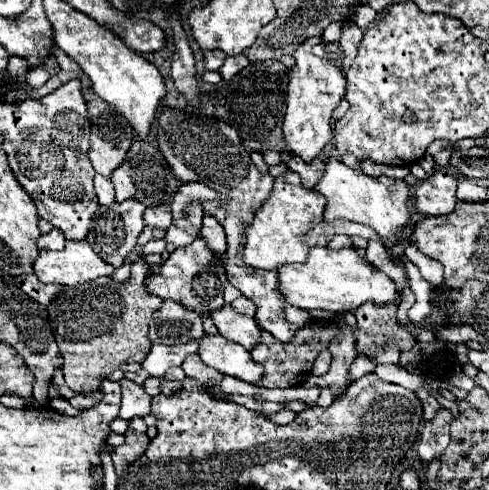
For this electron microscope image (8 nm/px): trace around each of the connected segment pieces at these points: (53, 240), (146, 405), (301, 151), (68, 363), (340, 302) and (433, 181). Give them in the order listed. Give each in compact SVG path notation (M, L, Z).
M52 229L50 233L46 233L38 239L38 249L56 249L58 251L64 247L64 243L66 243L64 235L58 229Z
M120 379L122 385L122 405L120 405L120 417L122 419L134 419L134 417L144 417L150 413L150 405L152 405L152 397L144 391L142 385L128 381L128 379Z
M320 37L306 39L294 53L296 65L288 73L288 101L284 117L284 141L290 155L298 155L302 161L314 161L318 153L332 139L332 111L344 99L346 79L342 77L342 61L326 61L312 55L312 47L320 43Z
M140 257L132 263L132 275L128 281L114 283L110 277L98 277L94 283L64 287L64 291L50 303L48 315L64 359L62 371L66 385L74 393L90 395L114 369L126 363L142 363L146 359L152 347L148 339L148 323L162 303L162 299L146 291L146 271L146 259Z
M314 247L308 253L304 263L290 263L278 269L280 275L280 291L284 293L286 301L294 307L302 309L322 309L332 315L350 311L354 313L362 303L370 301L374 305L400 305L402 303L402 289L378 267L368 263L360 257L352 247L332 251L328 247Z
M436 169L414 189L414 207L422 215L446 215L456 205L456 177L446 169Z

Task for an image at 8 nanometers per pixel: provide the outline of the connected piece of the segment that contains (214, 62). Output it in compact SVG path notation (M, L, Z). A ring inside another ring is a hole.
M212 49L212 51L204 51L204 67L208 71L218 71L222 67L226 59L226 53L222 53L222 49Z

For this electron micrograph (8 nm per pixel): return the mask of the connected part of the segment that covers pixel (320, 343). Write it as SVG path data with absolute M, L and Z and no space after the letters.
M310 321L288 343L280 343L278 339L274 339L270 333L264 331L262 333L262 341L250 351L252 359L258 361L260 365L264 365L264 371L266 371L262 381L258 381L256 385L260 385L260 387L292 387L292 385L302 385L306 381L306 377L310 375L312 363L318 357L318 353L328 349L330 341L334 337L338 337L338 333L342 333L342 327L336 321Z

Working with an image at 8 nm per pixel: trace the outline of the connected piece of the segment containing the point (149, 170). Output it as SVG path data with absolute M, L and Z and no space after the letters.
M132 141L132 147L124 159L124 163L114 171L112 175L112 183L116 187L116 201L128 201L128 199L136 199L140 203L144 203L146 207L154 207L160 203L172 203L174 193L178 191L180 181L174 177L170 165L166 165L166 159L162 157L160 149L154 147L152 143L140 143L140 141Z

